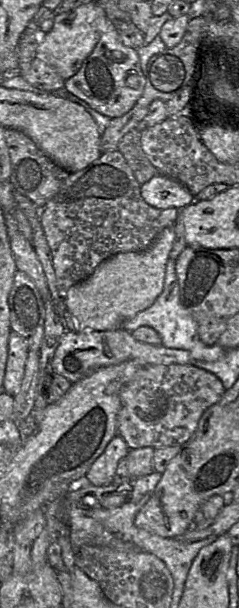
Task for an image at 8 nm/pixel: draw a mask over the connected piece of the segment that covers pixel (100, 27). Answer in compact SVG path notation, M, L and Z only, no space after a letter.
M98 17L95 27L99 40L79 71L65 80L65 88L95 111L109 118L121 117L133 108L144 91L146 79L136 49L125 46L112 20Z

